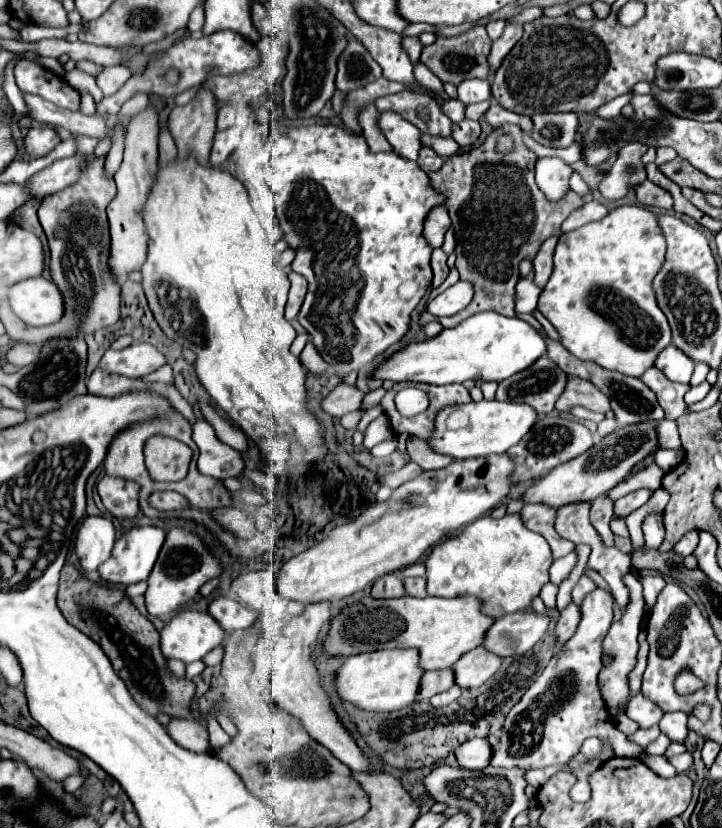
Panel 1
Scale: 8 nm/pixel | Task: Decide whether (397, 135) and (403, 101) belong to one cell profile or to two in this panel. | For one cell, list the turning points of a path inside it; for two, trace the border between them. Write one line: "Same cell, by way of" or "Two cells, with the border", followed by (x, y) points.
Two cells, with the border (380, 113), (400, 114), (404, 120), (416, 126), (421, 133)

